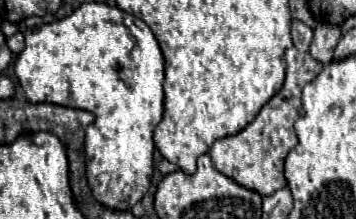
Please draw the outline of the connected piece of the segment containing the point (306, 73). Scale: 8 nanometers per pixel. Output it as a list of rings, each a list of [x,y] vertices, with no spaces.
[[[295,19],[293,21],[293,47],[285,51],[285,63],[287,63],[285,85],[269,103],[265,103],[265,107],[259,111],[259,115],[243,131],[217,139],[209,149],[209,155],[215,163],[215,167],[223,175],[231,177],[233,181],[241,183],[243,187],[249,187],[249,189],[261,193],[263,197],[273,193],[275,189],[281,189],[287,185],[287,179],[283,175],[283,161],[285,161],[287,153],[297,145],[297,135],[295,135],[293,125],[299,119],[301,89],[305,87],[305,83],[313,81],[317,77],[317,71],[321,71],[321,67],[323,67],[319,61],[309,57],[311,39],[313,39],[313,29],[309,29],[305,23]]]

